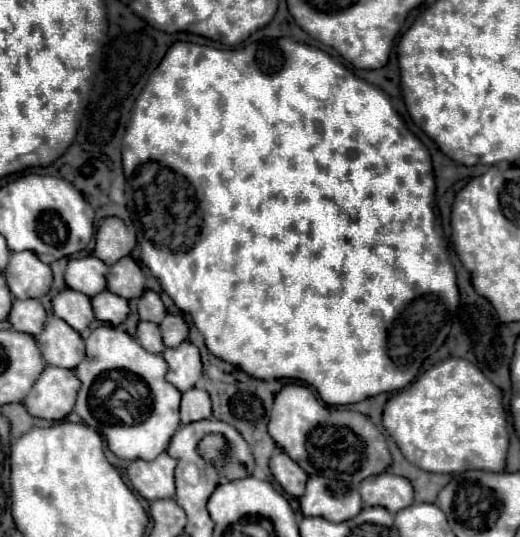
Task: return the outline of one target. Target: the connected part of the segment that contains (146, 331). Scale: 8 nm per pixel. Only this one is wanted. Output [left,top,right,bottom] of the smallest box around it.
[137,321,165,353]

